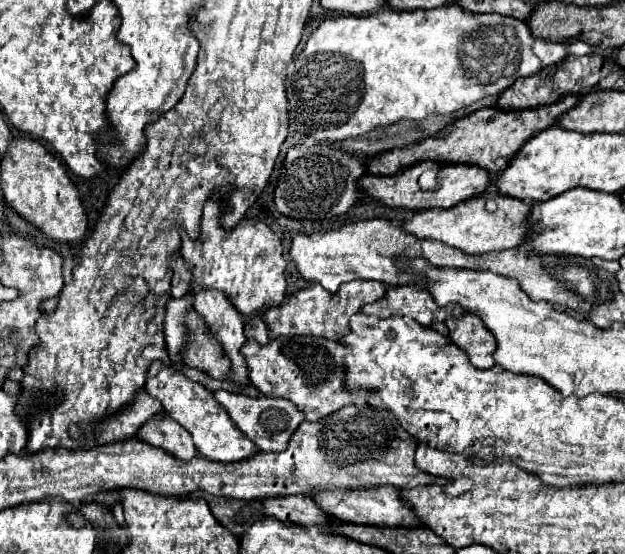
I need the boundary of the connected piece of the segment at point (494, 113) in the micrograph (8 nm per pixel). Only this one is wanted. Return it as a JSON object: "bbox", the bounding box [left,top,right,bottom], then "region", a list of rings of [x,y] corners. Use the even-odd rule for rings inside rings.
{"bbox":[368,94,580,176],"region":[[[568,94],[560,98],[554,104],[538,106],[538,108],[526,108],[526,110],[500,110],[500,108],[482,108],[470,116],[464,116],[462,120],[456,120],[454,124],[446,126],[440,134],[422,140],[420,144],[398,148],[392,152],[384,152],[372,160],[368,160],[368,172],[370,174],[382,174],[392,176],[402,168],[408,168],[416,162],[424,162],[430,158],[460,158],[460,160],[442,160],[442,164],[476,164],[480,168],[486,168],[492,174],[502,172],[512,162],[512,156],[538,132],[554,126],[552,120],[560,120],[568,108],[574,108],[578,104],[580,96]]]}

